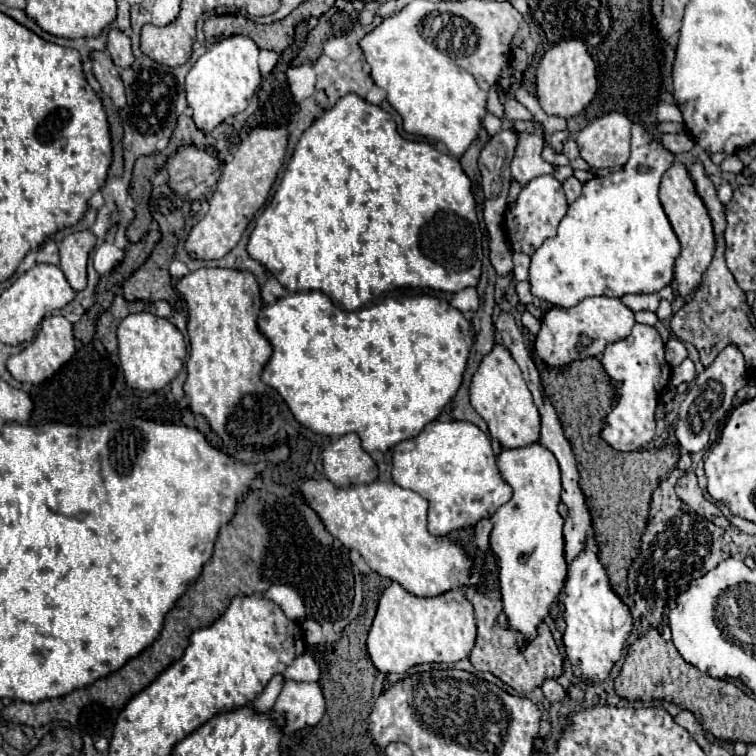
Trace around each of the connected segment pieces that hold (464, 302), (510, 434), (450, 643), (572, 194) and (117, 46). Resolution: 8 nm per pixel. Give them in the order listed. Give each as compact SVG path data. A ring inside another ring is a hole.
M468 287L468 289L462 289L462 291L458 291L454 297L452 297L452 301L450 301L450 305L452 307L456 307L458 311L462 311L462 313L466 313L466 311L476 311L478 309L478 293L476 293L476 289L474 287Z
M496 343L488 355L480 361L478 371L470 383L470 403L476 413L488 423L490 435L500 441L502 447L526 447L540 437L540 413L534 405L532 393L522 377L520 367L502 343Z
M392 583L378 601L378 611L368 633L368 653L374 667L382 673L406 673L410 667L422 663L458 663L466 659L476 641L476 621L472 603L462 591L450 591L440 597L416 597L404 591L398 583Z
M568 177L562 183L562 187L564 187L564 195L566 195L566 201L568 203L576 201L576 197L580 197L580 193L582 193L582 183L576 177Z
M110 29L106 49L108 49L112 61L114 61L118 67L124 69L124 67L132 65L134 55L132 55L132 49L130 49L130 37L128 37L124 31L120 31L120 29Z

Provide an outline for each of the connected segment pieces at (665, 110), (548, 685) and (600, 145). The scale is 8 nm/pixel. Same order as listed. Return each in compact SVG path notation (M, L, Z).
M658 105L658 111L656 111L656 119L658 121L676 121L676 123L682 123L682 115L678 111L676 105Z
M546 679L540 689L542 689L544 697L550 699L550 701L560 701L560 699L564 699L564 693L566 693L566 691L556 683L556 679Z
M622 113L594 119L576 137L580 157L594 169L624 167L630 157L630 125Z

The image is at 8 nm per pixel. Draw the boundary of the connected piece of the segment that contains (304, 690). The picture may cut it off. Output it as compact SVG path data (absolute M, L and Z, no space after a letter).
M286 681L274 709L286 715L286 733L316 725L324 715L324 697L318 683Z

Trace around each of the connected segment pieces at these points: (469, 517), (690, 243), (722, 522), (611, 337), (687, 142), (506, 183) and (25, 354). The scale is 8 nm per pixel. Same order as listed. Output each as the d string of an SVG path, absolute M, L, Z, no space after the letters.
M432 421L424 427L424 431L414 437L398 443L394 447L394 465L392 465L392 479L404 489L416 491L424 499L428 499L428 531L432 535L448 535L450 531L472 527L480 519L490 517L496 509L510 501L512 487L500 479L498 467L494 463L494 453L490 447L490 439L482 433L474 423L466 421Z
M672 165L664 177L662 177L662 185L660 185L660 203L668 215L668 221L682 245L682 253L676 259L674 265L674 281L678 285L678 295L684 297L684 301L688 301L692 297L694 291L700 289L702 285L702 275L708 269L708 265L712 263L712 255L714 255L714 233L712 233L712 221L708 217L708 211L704 207L704 203L700 201L700 197L696 195L694 183L686 171L684 165Z
M688 469L688 471L678 479L678 483L676 483L676 495L678 495L692 511L696 511L698 515L706 517L708 521L712 521L712 523L716 523L716 525L720 525L720 527L726 527L726 525L728 525L728 521L724 519L724 515L722 515L722 511L718 509L718 505L712 503L712 501L708 501L708 499L704 497L704 491L698 487L696 473L694 473L692 469Z
M590 297L572 309L552 307L542 317L542 329L536 335L536 353L550 367L562 367L584 357L602 357L606 345L626 339L634 323L634 311L618 297Z
M680 133L680 135L662 135L662 145L670 151L670 153L684 153L690 151L692 147L692 137L688 133Z
M510 99L506 101L504 105L504 119L502 119L502 129L490 137L490 141L484 145L482 153L480 153L480 159L478 159L478 169L482 173L482 189L484 189L484 221L486 221L486 227L490 233L496 233L500 231L502 223L504 223L504 211L508 207L508 187L510 187L510 181L512 181L512 175L510 175L510 161L514 157L514 147L516 147L516 131L514 131L514 121L532 121L532 113L520 105L516 99Z
M50 315L42 321L36 339L28 347L24 347L18 355L12 355L6 363L6 367L8 367L10 375L20 383L24 383L24 381L42 383L44 379L52 377L64 363L68 363L70 357L74 355L74 351L76 349L74 349L72 325L62 315Z

